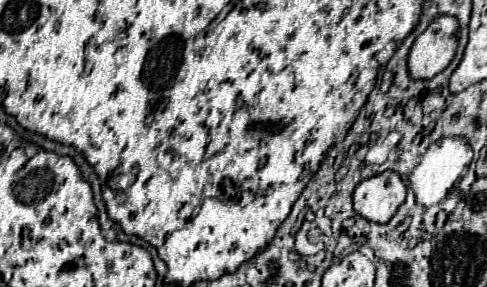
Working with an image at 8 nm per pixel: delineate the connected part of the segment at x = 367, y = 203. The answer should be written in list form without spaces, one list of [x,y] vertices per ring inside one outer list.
[[[382,172],[362,180],[354,190],[354,210],[376,224],[390,222],[406,198],[406,186],[396,172]]]

